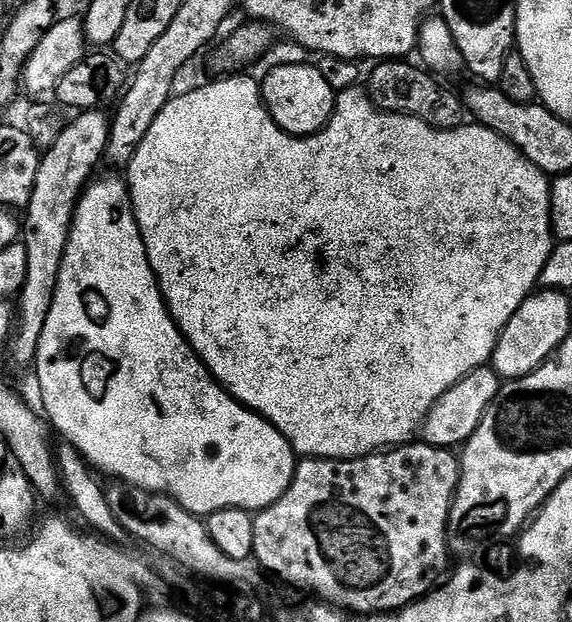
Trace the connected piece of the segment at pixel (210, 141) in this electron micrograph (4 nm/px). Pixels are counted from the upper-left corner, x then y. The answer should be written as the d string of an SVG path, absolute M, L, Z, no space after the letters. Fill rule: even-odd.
M228 75L223 79L212 79L209 85L201 89L192 89L189 93L173 96L172 100L162 107L158 119L150 126L146 139L138 147L134 159L126 167L126 184L128 194L132 200L132 213L136 216L136 222L140 228L142 239L146 243L146 255L150 259L150 267L154 271L156 281L160 285L160 293L168 305L168 314L174 319L174 323L182 331L182 335L190 343L190 347L200 358L202 363L211 371L212 377L220 385L227 389L231 397L241 401L247 409L253 409L255 413L265 417L276 430L292 445L297 455L307 459L309 457L321 457L322 459L334 459L345 461L355 457L369 457L377 451L387 451L398 445L409 444L412 437L421 432L422 426L428 420L428 414L470 371L483 369L491 362L492 352L500 342L502 331L510 319L514 319L514 311L522 307L527 297L531 297L537 286L540 285L542 267L546 267L546 259L550 259L554 244L552 232L552 186L549 174L542 172L530 159L526 159L514 148L502 135L490 131L485 125L465 123L459 129L432 129L426 123L422 123L413 117L405 117L403 113L384 113L372 104L367 92L360 89L340 89L336 95L336 106L332 117L326 123L322 131L318 131L309 137L292 137L286 131L282 131L274 123L274 119L268 114L268 109L260 97L260 81L257 78L244 77L248 75Z

